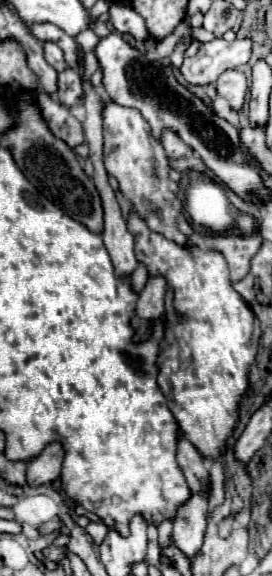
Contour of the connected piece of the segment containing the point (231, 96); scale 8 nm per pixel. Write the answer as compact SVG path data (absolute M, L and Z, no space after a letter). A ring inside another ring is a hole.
M226 70L216 82L216 90L222 98L228 100L232 110L240 112L244 106L244 100L246 100L246 92L248 92L244 72L242 70Z

